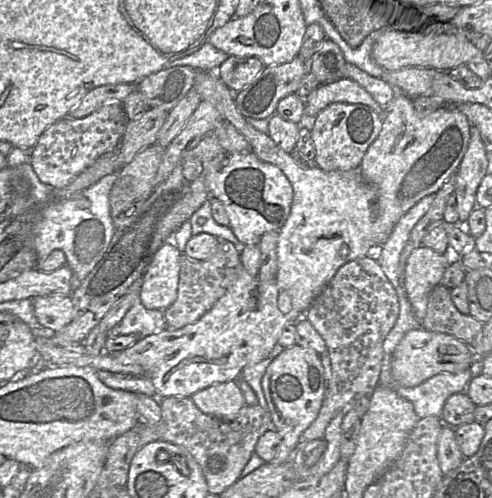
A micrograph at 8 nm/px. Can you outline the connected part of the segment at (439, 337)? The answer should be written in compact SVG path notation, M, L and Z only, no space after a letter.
M418 328L410 330L396 347L391 371L393 378L404 387L415 387L441 373L458 373L470 369L474 363L473 350L453 335Z

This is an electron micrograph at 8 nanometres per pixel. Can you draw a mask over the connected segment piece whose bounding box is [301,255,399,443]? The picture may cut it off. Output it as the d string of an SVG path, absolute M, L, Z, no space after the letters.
M375 255L341 266L305 314L326 342L332 377L316 420L303 432L301 443L320 439L333 417L358 397L370 397L379 385L383 342L399 315L398 295Z

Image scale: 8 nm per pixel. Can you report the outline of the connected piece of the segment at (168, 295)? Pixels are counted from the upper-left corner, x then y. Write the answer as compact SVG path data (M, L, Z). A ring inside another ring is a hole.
M172 240L163 243L147 266L139 292L141 303L152 310L165 310L176 300L181 252Z

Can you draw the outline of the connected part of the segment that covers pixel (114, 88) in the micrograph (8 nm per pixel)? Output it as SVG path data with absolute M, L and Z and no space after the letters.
M127 83L106 84L90 90L80 104L68 115L69 118L83 118L95 112L107 103L123 100L136 88Z

